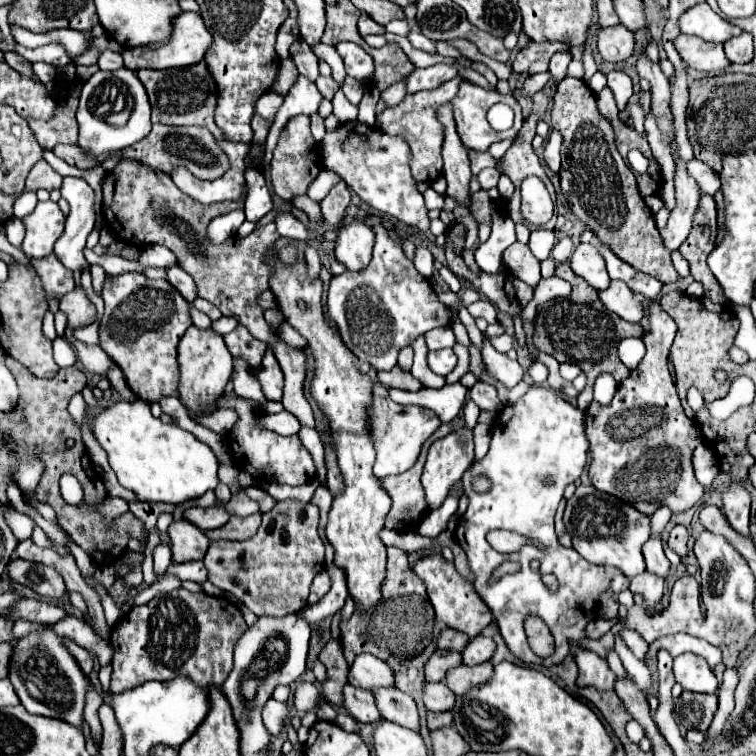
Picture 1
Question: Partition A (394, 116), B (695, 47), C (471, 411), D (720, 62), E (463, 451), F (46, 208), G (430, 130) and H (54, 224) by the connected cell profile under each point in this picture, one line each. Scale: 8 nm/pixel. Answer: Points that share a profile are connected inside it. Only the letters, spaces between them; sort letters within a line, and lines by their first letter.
A G
B D
C
E
F H

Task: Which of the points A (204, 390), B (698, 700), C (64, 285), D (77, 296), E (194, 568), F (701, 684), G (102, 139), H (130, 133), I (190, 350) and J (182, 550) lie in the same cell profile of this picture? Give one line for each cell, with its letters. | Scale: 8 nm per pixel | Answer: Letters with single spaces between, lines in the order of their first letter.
A I
B
C
D
E
F
G H
J

